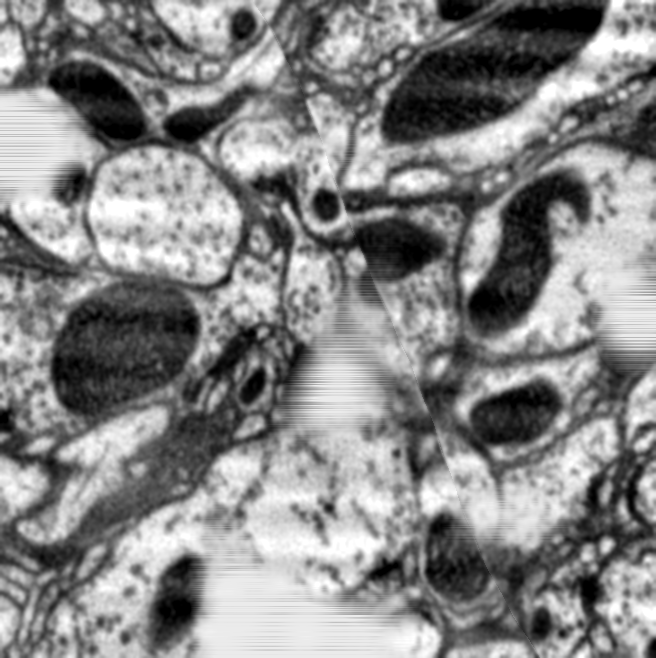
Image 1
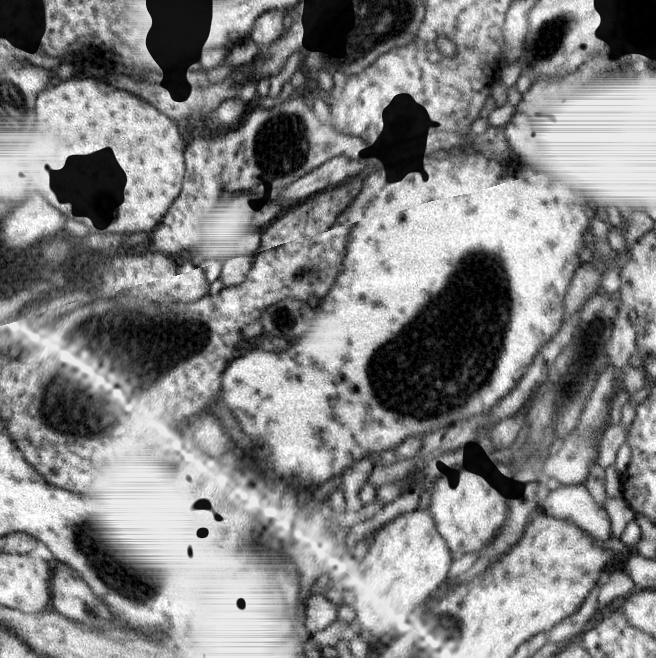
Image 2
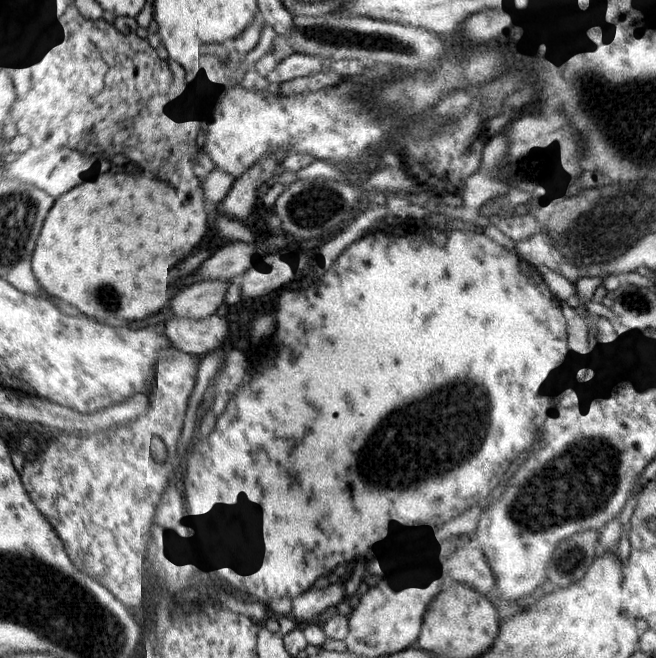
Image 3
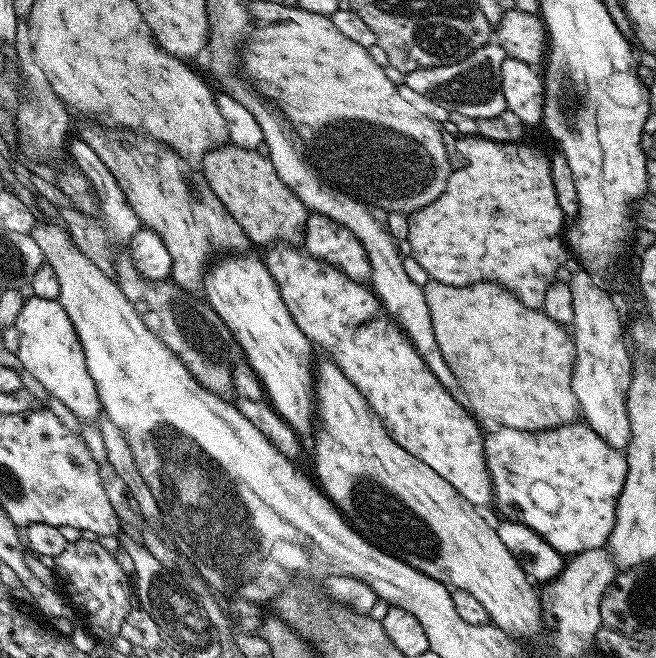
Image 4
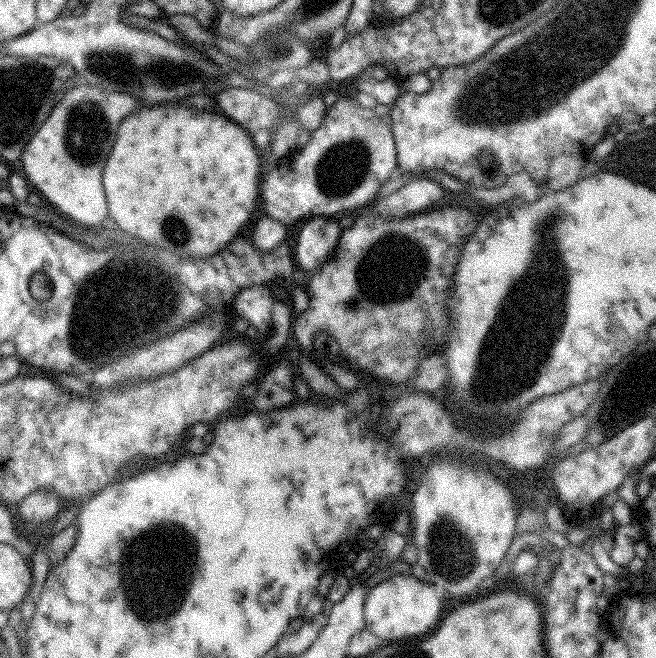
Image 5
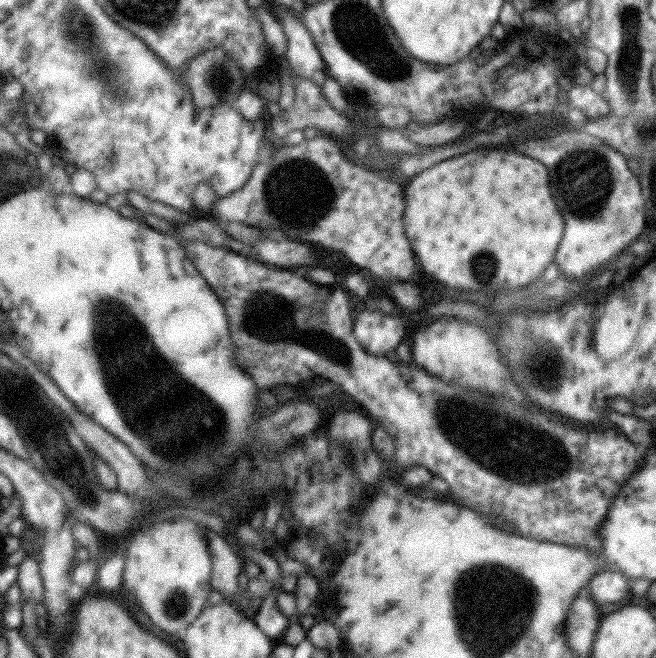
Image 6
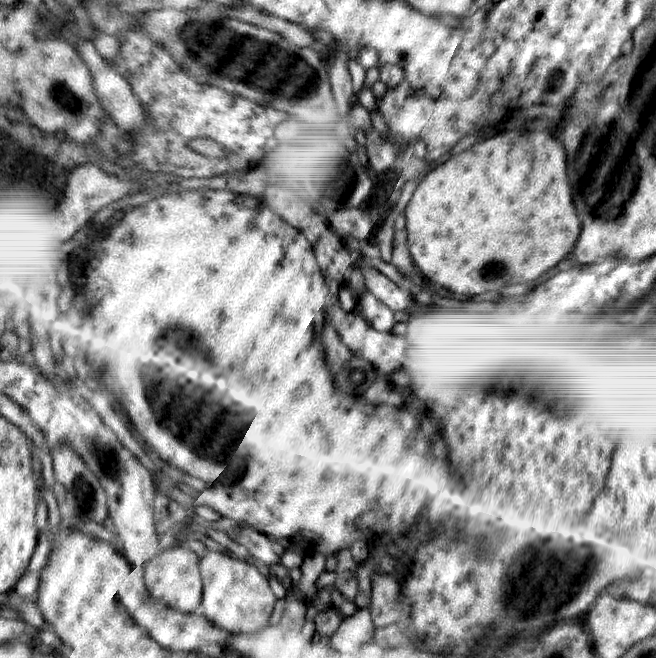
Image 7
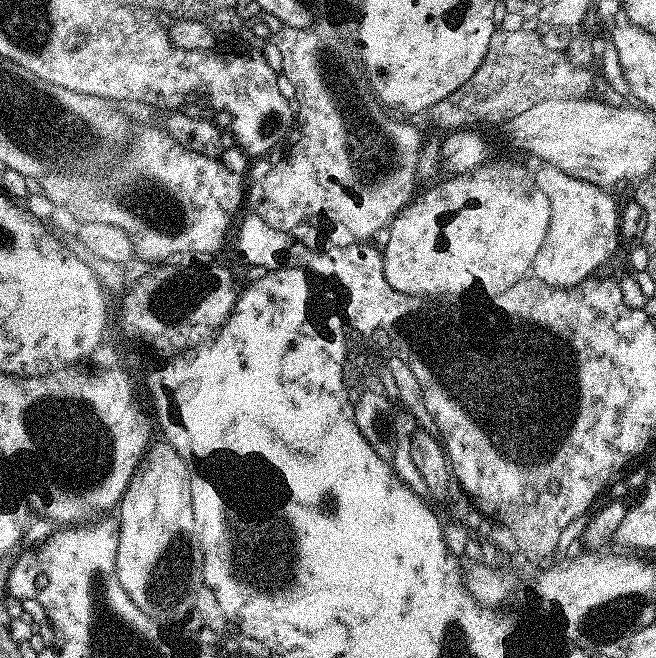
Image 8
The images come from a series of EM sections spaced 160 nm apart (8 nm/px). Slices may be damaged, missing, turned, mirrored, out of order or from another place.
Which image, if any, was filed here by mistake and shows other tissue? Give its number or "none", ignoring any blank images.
4

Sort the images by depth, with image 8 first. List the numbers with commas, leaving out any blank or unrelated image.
8, 1, 5, 6, 2, 7, 3

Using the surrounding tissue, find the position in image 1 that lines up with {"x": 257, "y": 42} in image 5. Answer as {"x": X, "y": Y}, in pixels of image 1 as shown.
{"x": 233, "y": 76}

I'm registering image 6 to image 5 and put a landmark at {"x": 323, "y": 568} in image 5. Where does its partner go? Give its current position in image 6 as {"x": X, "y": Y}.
{"x": 304, "y": 613}

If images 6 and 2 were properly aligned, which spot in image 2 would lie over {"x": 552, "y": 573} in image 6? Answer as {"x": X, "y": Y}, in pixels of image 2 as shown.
{"x": 81, "y": 523}

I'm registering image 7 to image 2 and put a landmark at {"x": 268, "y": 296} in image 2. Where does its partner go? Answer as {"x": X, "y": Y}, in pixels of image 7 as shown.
{"x": 355, "y": 358}

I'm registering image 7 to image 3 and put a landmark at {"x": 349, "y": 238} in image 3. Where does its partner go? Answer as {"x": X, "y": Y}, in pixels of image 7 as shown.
{"x": 310, "y": 218}

